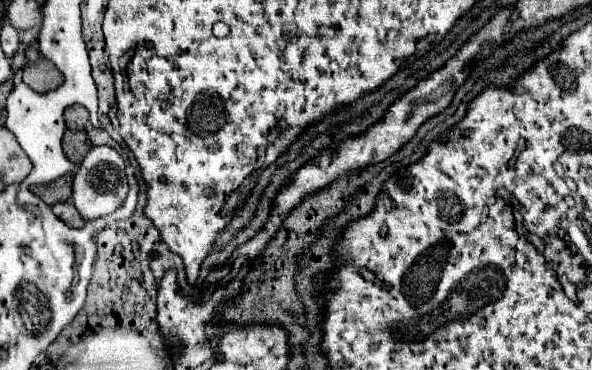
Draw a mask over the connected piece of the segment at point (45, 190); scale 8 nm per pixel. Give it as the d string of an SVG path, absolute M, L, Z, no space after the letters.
M65 174L63 178L57 178L55 182L31 186L31 192L37 194L45 204L53 206L53 204L57 204L61 200L69 200L71 198L71 182L73 182L73 176Z

